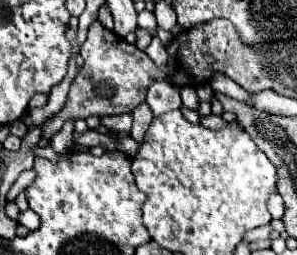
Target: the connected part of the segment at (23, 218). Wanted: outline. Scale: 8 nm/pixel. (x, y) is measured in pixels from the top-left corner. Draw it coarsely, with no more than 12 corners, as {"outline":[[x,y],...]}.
{"outline":[[32,210],[20,212],[18,224],[28,230],[40,226],[40,218]]}

